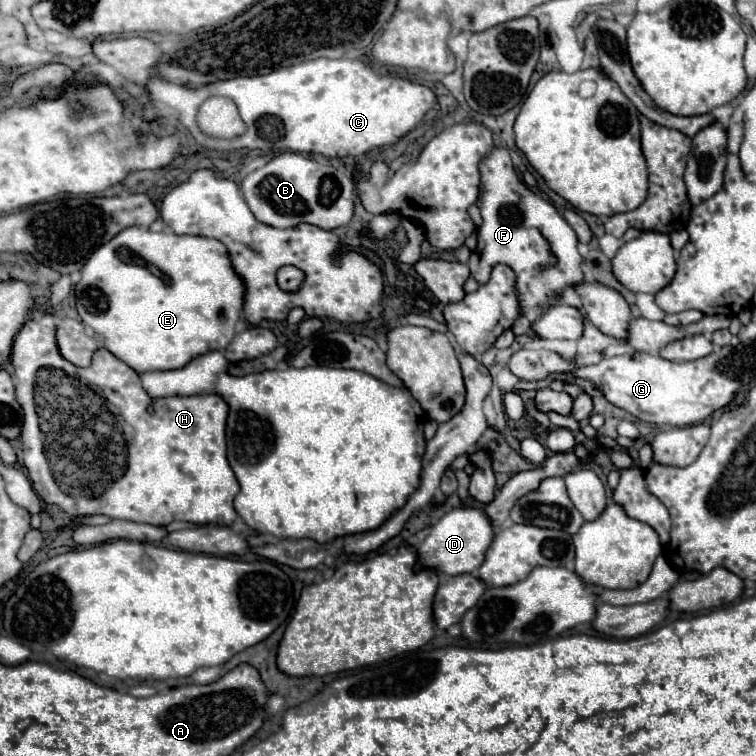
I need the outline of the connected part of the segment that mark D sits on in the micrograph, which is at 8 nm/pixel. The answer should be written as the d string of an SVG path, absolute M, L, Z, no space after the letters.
M463 504L463 506L447 512L435 526L431 526L429 536L417 548L419 550L419 564L417 566L419 568L427 566L427 568L433 568L441 574L451 574L451 576L477 572L477 568L485 560L485 552L491 546L493 536L495 536L495 526L491 524L489 516L485 516L485 512L481 508L473 508L473 506Z

